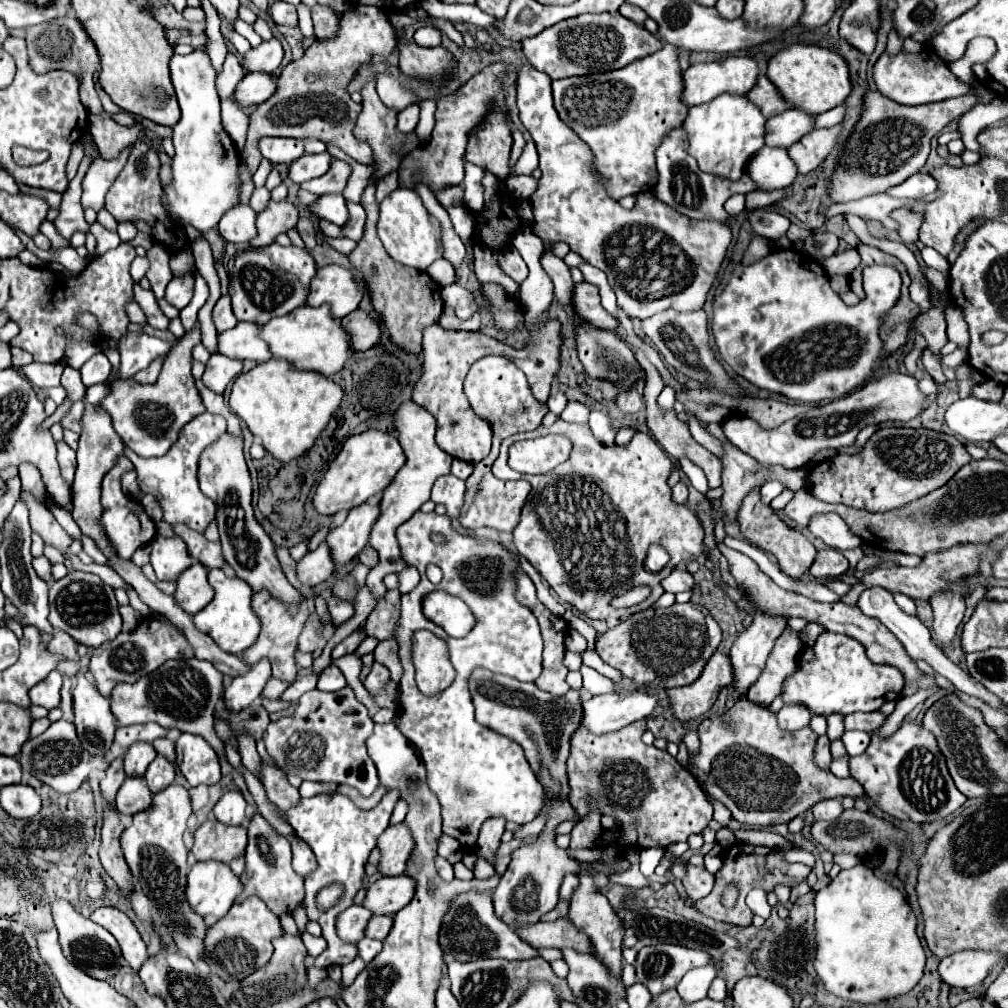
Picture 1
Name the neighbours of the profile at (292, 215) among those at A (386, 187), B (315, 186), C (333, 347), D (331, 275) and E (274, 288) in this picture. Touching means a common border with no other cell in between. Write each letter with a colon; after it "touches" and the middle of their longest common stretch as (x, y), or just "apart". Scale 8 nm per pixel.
A: apart
B: apart
C: apart
D: apart
E: touches (258, 248)

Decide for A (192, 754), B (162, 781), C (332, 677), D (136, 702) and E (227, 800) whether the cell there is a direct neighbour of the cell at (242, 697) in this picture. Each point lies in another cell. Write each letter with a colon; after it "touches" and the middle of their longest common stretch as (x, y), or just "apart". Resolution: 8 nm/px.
A: apart
B: apart
C: apart
D: touches (223, 691)
E: apart

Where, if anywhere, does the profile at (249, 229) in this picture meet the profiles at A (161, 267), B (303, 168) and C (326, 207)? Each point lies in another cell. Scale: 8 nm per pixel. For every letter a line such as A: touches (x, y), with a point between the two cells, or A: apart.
A: apart
B: apart
C: apart

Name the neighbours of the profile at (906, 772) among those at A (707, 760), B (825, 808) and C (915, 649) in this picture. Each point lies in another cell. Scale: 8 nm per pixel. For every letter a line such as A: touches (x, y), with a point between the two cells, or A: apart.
A: touches (859, 783)
B: apart
C: apart

